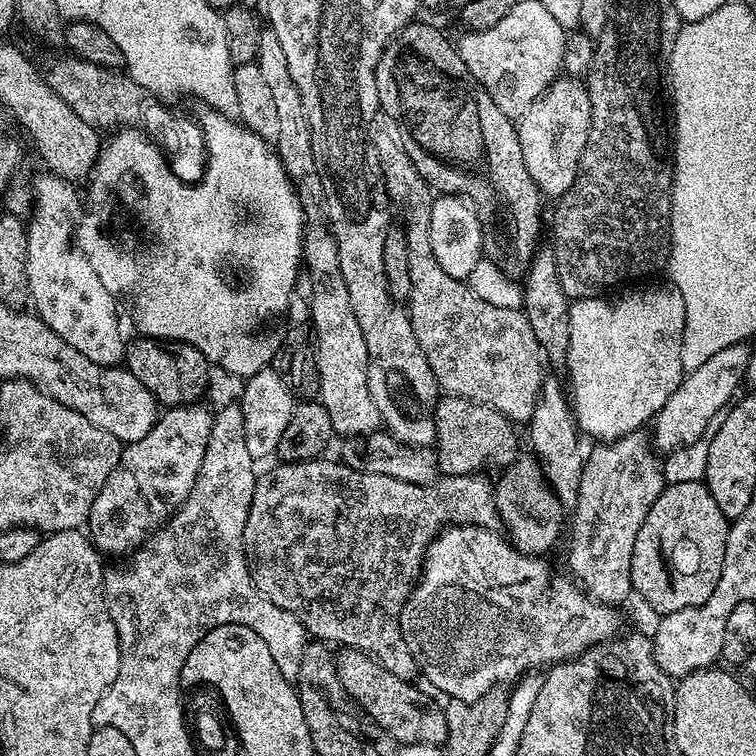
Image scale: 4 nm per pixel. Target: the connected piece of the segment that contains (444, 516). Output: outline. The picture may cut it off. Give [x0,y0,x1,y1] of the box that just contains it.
[244,459,497,681]

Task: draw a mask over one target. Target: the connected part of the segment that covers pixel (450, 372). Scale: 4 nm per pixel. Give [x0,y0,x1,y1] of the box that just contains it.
[370,111,546,422]

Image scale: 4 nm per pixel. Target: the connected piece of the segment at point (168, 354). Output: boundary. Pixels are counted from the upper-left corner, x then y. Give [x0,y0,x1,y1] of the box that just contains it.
[123,338,210,406]

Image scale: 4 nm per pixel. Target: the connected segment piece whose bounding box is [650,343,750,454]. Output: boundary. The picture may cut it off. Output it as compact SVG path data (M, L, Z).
M747 343L726 346L726 350L718 350L718 354L713 354L706 362L702 362L702 366L698 366L698 370L685 375L678 390L674 390L674 394L670 394L666 406L662 406L662 410L654 417L650 436L655 447L657 444L664 454L672 454L677 450L687 449L684 447L694 443L695 440L702 439L701 441L703 441L705 439L706 433L713 427L714 421L729 407L730 401L737 395L736 387L740 383L742 385L745 383L748 375L749 351Z

